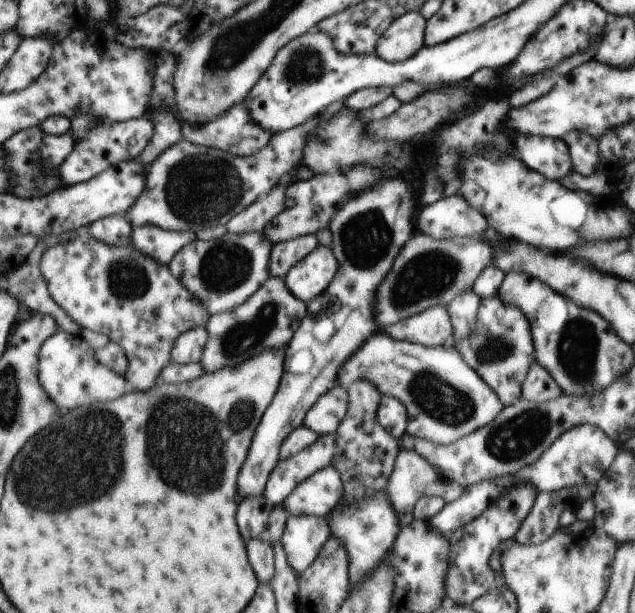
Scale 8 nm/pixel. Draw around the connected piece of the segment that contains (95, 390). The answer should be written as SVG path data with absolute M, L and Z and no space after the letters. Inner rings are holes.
M56 330L39 348L38 382L50 399L61 408L61 414L65 414L69 408L79 408L97 400L114 400L124 394L125 377L102 366L94 352L79 334L73 335L63 330Z

